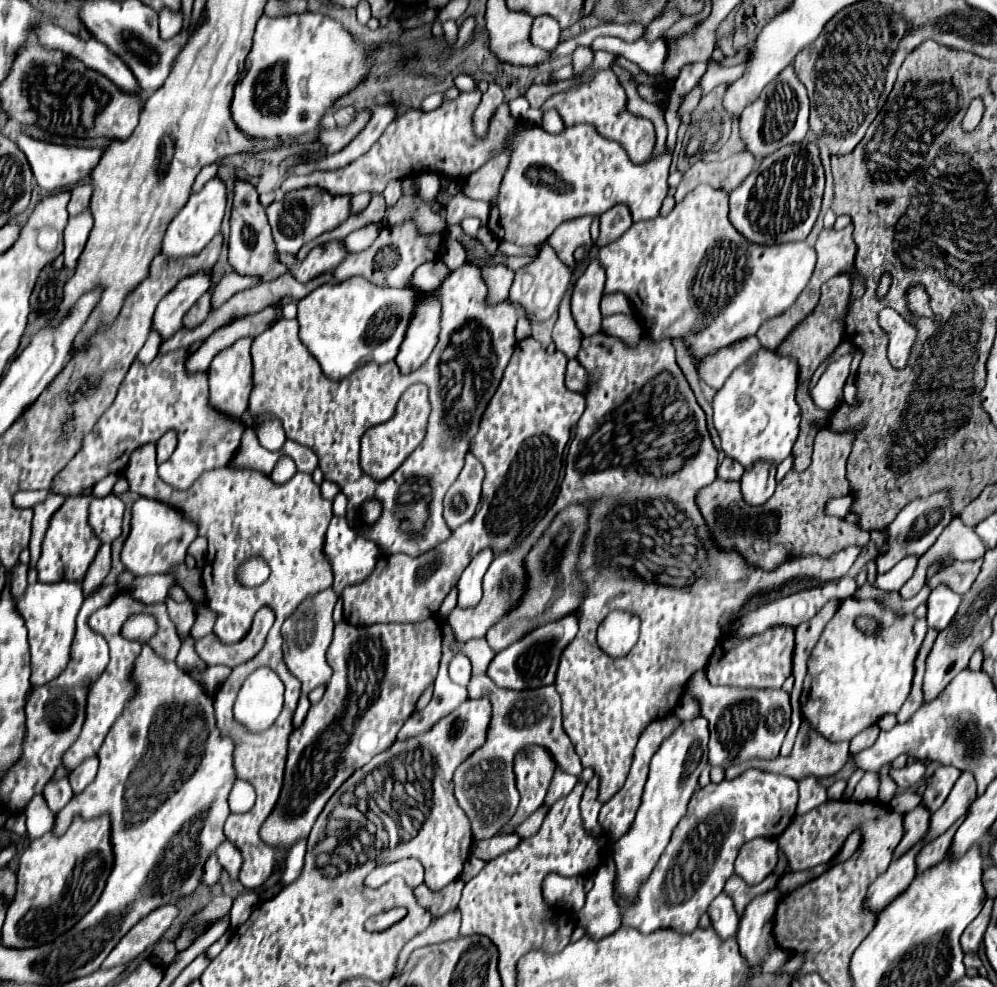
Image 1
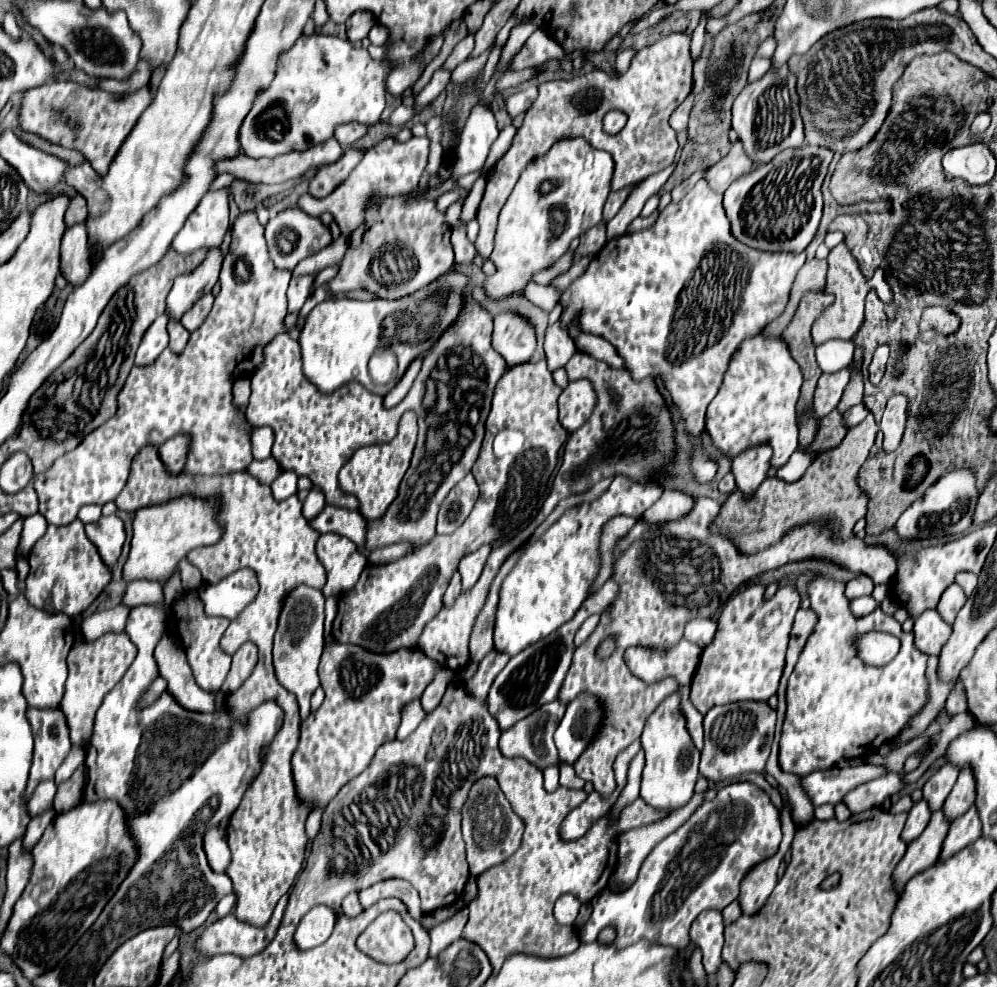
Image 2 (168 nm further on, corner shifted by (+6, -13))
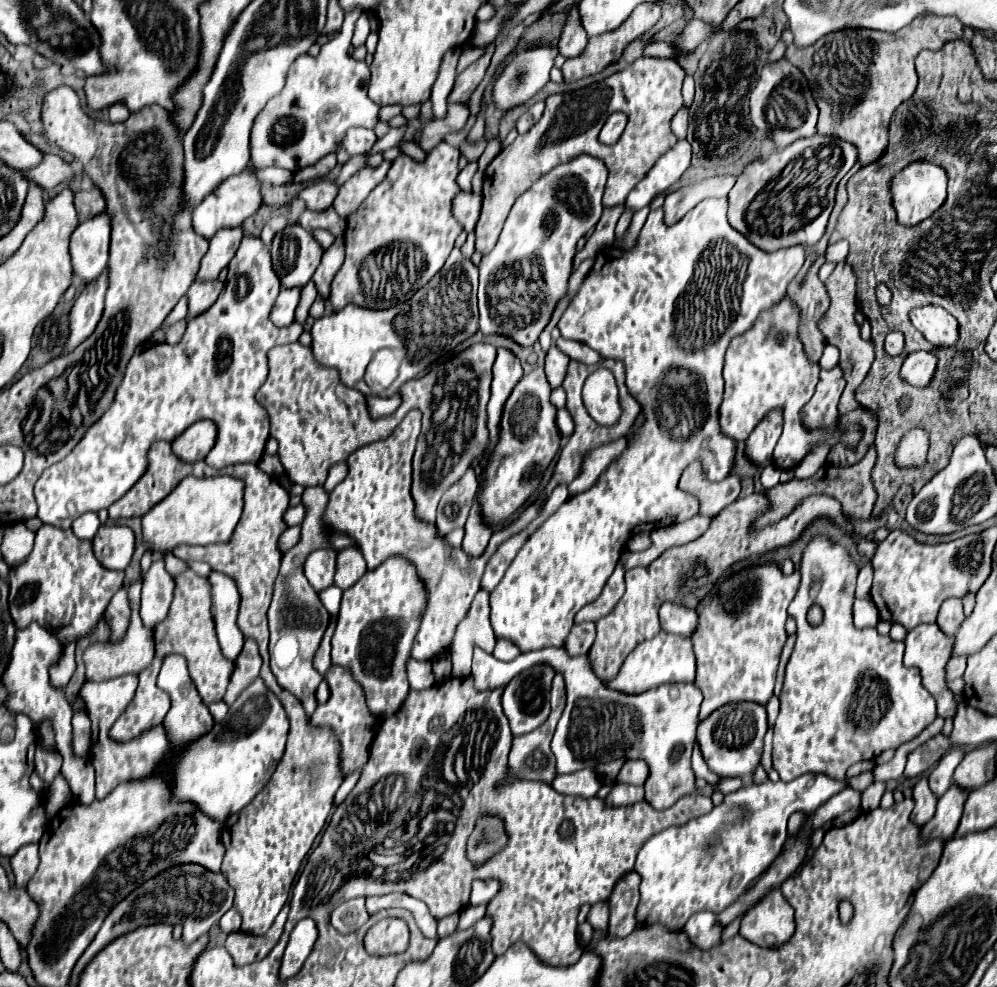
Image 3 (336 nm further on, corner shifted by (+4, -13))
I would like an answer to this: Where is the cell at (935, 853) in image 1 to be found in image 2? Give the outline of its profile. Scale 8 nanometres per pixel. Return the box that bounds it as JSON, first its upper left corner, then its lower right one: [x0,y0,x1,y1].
[938,806,980,860]

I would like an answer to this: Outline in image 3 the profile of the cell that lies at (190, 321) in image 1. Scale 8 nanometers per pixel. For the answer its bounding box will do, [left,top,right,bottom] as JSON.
[186,280,224,320]

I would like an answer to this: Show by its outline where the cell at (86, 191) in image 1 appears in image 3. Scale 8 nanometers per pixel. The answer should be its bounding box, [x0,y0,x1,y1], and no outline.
[74,188,106,222]

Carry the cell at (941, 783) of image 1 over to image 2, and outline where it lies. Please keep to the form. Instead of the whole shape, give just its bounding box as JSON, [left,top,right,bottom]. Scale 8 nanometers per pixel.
[924,764,958,810]

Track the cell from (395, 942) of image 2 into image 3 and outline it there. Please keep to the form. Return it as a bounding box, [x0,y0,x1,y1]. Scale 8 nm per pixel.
[364,918,408,954]

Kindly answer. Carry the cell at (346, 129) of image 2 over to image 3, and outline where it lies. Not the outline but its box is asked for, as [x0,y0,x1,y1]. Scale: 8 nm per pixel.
[342,128,376,156]

